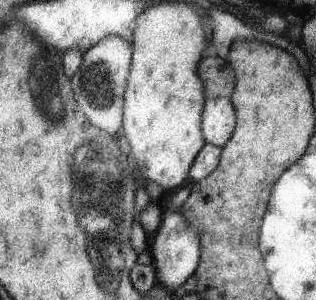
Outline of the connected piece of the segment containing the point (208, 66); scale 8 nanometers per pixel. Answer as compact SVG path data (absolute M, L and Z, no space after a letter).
M204 56L200 62L200 76L204 79L208 99L230 98L236 89L236 69L219 56Z

